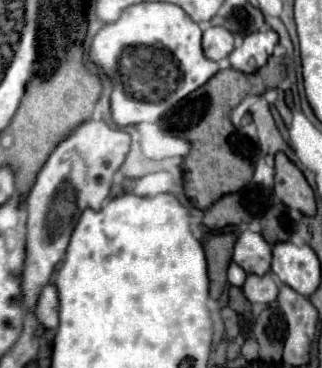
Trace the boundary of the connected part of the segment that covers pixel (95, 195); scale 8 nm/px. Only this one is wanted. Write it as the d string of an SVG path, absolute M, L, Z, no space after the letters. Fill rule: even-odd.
M86 120L78 124L48 156L28 192L28 238L26 238L26 268L22 272L24 306L34 310L40 288L48 282L54 266L62 260L70 234L86 208L100 210L108 198L114 172L122 166L130 150L130 136L118 132L104 120Z

